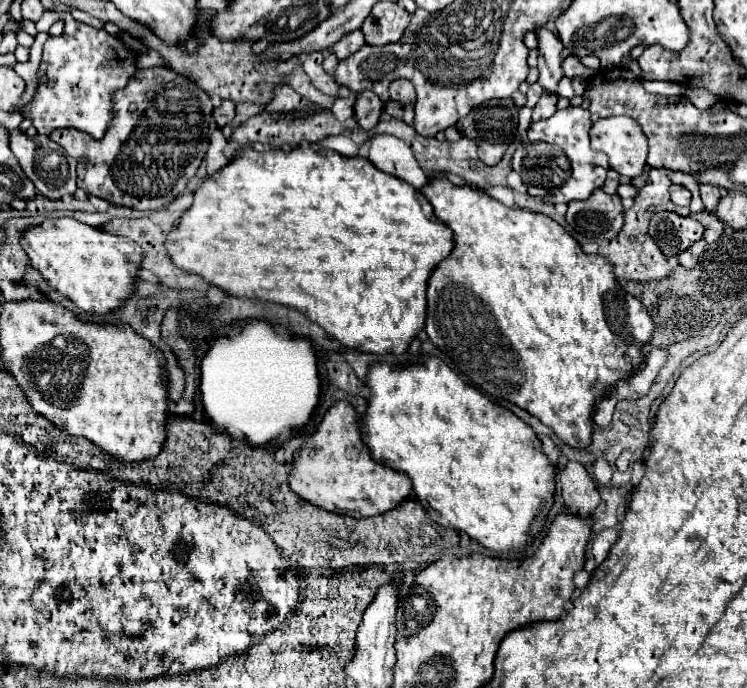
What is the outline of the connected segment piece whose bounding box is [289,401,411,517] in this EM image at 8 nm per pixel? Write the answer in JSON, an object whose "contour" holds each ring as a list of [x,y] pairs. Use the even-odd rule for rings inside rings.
{"contour":[[[337,401],[329,407],[323,421],[319,423],[317,431],[305,441],[303,449],[293,455],[293,469],[289,475],[289,487],[295,495],[309,501],[311,505],[317,505],[331,513],[349,513],[353,517],[373,517],[381,515],[393,507],[397,507],[409,493],[411,493],[411,481],[407,475],[385,467],[381,463],[375,463],[371,453],[367,451],[365,443],[361,441],[359,433],[359,415],[347,401]]]}

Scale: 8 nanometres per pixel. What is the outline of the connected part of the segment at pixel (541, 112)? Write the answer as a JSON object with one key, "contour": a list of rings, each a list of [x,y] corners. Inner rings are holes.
{"contour":[[[543,93],[541,99],[537,101],[537,105],[533,107],[533,121],[551,117],[551,115],[555,113],[555,103],[557,103],[557,95],[547,95],[547,93]]]}

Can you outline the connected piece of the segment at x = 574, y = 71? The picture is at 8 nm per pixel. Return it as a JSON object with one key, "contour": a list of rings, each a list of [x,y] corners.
{"contour":[[[575,55],[567,57],[565,63],[563,63],[563,73],[565,73],[567,77],[575,77],[575,75],[579,75],[579,73],[581,73],[581,61],[579,61]]]}

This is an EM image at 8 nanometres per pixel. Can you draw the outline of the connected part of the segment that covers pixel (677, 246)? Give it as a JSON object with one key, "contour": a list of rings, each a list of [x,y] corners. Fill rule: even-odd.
{"contour":[[[659,211],[651,217],[649,235],[659,245],[663,255],[679,255],[703,237],[703,225],[691,217],[681,217],[671,211]]]}

